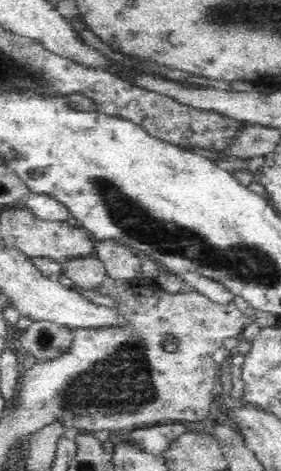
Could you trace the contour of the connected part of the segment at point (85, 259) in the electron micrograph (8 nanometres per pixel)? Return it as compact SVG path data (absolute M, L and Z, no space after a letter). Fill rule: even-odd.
M94 255L66 258L61 263L60 273L74 281L73 288L84 293L94 291L107 276L104 265Z

